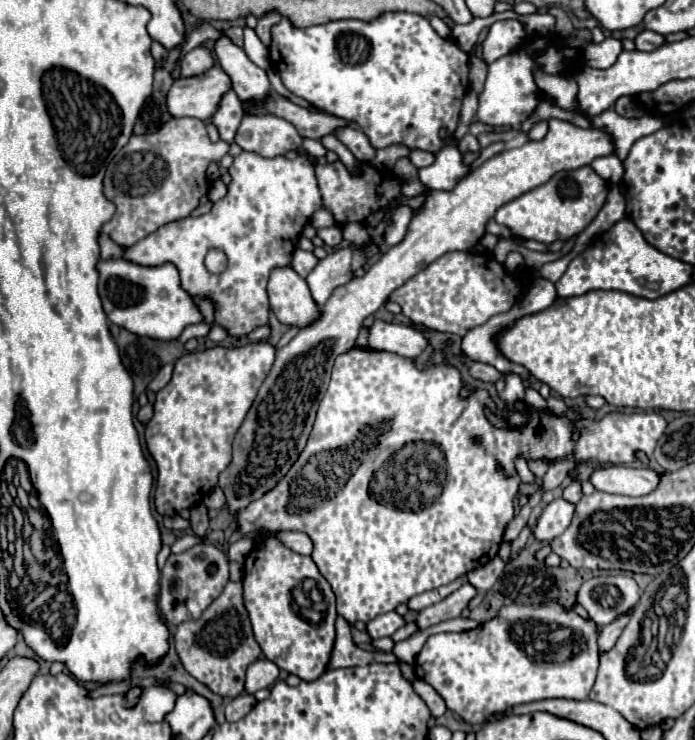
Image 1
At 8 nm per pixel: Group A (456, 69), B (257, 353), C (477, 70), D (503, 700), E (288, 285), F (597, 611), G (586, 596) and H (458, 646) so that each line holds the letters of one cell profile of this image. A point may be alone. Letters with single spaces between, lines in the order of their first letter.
A
B
C
D H
E
F G

